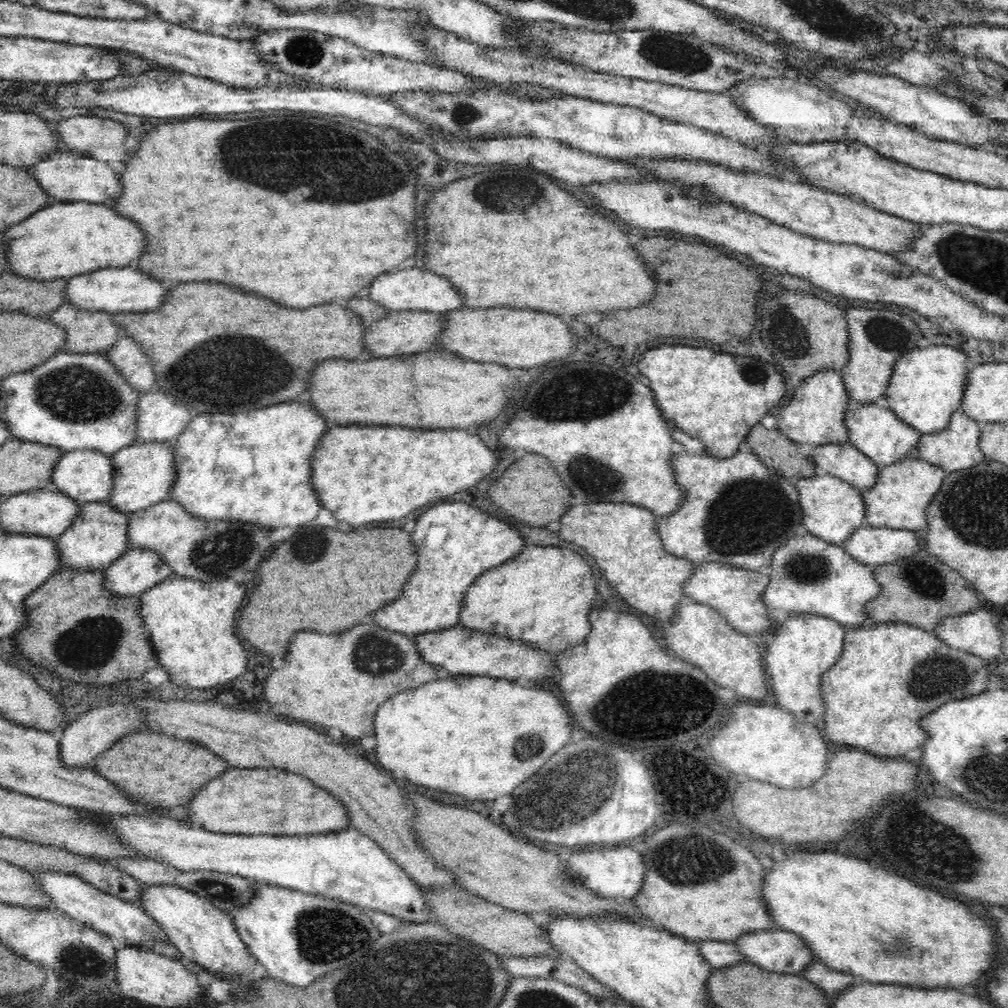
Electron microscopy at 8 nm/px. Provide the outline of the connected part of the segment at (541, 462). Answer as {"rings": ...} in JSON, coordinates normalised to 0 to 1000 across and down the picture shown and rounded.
{"rings":[[[522,450],[518,456],[510,458],[500,468],[500,472],[484,486],[484,492],[490,498],[490,502],[500,506],[504,512],[516,514],[518,518],[532,524],[556,516],[560,508],[567,504],[565,486],[558,480],[552,466],[548,466],[546,458],[540,452],[532,452],[532,450]]]}

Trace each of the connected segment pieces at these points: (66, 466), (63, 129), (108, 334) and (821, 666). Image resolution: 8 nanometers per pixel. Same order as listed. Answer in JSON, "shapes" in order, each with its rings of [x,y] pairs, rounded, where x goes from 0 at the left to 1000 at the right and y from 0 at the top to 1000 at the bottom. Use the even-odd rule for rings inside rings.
{"shapes":[[[[74,446],[63,448],[54,463],[52,483],[79,500],[107,497],[113,484],[111,455],[102,448]]],[[[80,113],[62,118],[56,124],[64,148],[76,149],[84,156],[103,161],[123,161],[127,126],[111,119],[91,119],[93,113]]],[[[67,300],[48,314],[66,327],[63,349],[85,352],[109,347],[121,329],[113,318],[113,311],[81,308]]],[[[786,610],[782,615],[774,617],[774,623],[767,624],[759,634],[762,641],[757,655],[760,656],[759,669],[762,673],[763,684],[769,688],[772,701],[785,706],[792,716],[802,717],[812,723],[817,721],[819,699],[814,675],[834,652],[839,626],[839,622],[827,614],[808,610]]]]}

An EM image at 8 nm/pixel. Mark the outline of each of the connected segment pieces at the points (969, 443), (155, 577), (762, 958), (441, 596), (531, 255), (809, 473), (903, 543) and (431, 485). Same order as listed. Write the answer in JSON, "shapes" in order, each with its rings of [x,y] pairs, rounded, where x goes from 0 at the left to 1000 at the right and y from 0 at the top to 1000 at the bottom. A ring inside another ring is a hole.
{"shapes":[[[[952,405],[944,412],[940,425],[935,429],[914,432],[910,442],[913,454],[932,462],[938,470],[944,470],[948,466],[958,466],[962,462],[970,462],[974,456],[979,456],[972,444],[973,426],[974,422]]],[[[127,544],[104,568],[104,582],[119,591],[140,591],[172,570],[171,563],[159,549],[148,544]]],[[[772,921],[740,925],[726,936],[738,947],[739,954],[761,963],[792,967],[800,956],[808,953],[794,929]]],[[[462,498],[437,500],[421,508],[409,530],[417,556],[399,591],[371,609],[375,621],[403,631],[437,627],[454,620],[460,589],[482,565],[504,558],[520,544],[520,536],[506,520]]],[[[509,164],[504,169],[490,169],[490,194],[488,173],[472,173],[468,177],[452,179],[433,190],[423,206],[423,266],[448,278],[464,306],[506,304],[532,306],[554,313],[571,313],[641,304],[651,290],[651,282],[645,276],[637,254],[623,242],[621,232],[597,210],[591,210],[573,198],[569,191],[554,187],[542,173],[524,164]]],[[[752,420],[742,430],[739,437],[747,449],[765,466],[778,475],[806,474],[810,461],[804,452],[799,453],[792,448],[793,439],[788,438],[773,426],[760,426]]],[[[860,521],[849,526],[837,543],[843,552],[865,563],[892,559],[918,544],[910,528]]],[[[331,423],[327,425],[310,456],[310,482],[321,504],[339,518],[359,522],[367,518],[395,516],[437,494],[472,482],[492,464],[490,448],[462,427],[407,427],[401,423]]]]}

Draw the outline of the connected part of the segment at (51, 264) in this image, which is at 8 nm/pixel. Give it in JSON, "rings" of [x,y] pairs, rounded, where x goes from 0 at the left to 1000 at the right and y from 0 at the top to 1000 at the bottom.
{"rings":[[[52,200],[5,228],[10,270],[33,278],[68,277],[80,272],[123,266],[143,252],[143,230],[135,220],[113,210],[112,202]]]}

